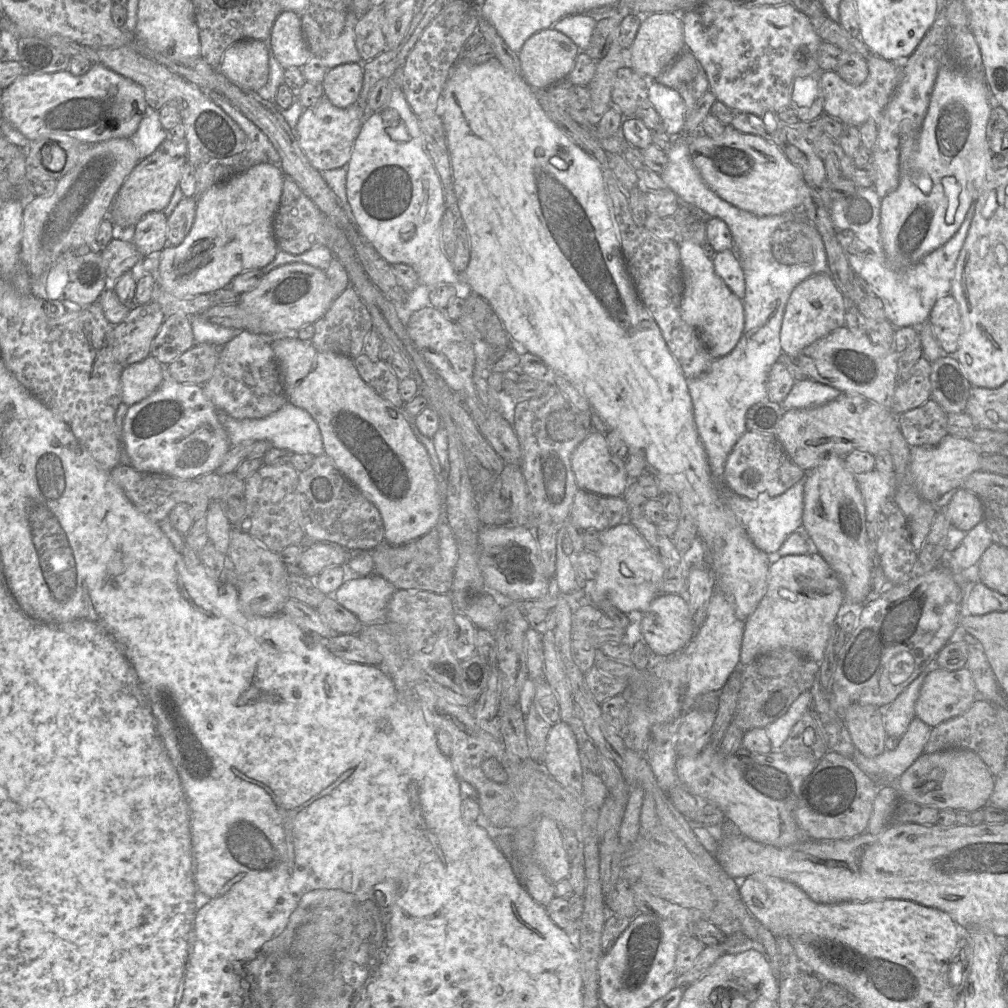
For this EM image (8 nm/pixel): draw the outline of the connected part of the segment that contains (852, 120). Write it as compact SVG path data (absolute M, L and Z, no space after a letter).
M873 54L866 61L868 76L860 85L847 83L835 71L820 72L824 94L824 113L841 121L844 125L859 127L868 120L878 123L899 85L902 66L900 62L888 61Z

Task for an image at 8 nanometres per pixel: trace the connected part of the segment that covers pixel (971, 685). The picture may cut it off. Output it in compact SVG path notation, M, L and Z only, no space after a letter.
M939 667L934 668L923 681L915 704L915 716L929 727L934 728L949 719L963 714L976 700L982 699L983 697L978 694L972 674L966 667L955 671Z

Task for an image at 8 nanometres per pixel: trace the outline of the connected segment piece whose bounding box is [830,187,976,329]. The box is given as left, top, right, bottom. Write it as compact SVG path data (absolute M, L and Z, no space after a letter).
M858 187L853 195L832 201L831 221L850 267L857 276L865 280L882 301L887 320L896 329L918 328L929 319L935 302L950 295L951 279L973 219L976 201L972 201L960 228L944 245L930 252L911 267L898 271L890 265L883 247L880 230L881 200L874 188Z

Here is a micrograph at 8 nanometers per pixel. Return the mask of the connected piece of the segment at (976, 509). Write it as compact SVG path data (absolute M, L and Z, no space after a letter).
M963 488L953 491L940 506L944 506L946 518L951 526L964 532L968 532L984 519L980 498Z

